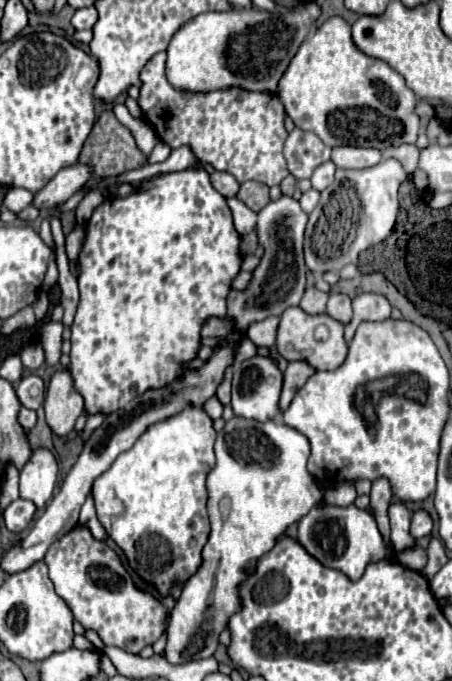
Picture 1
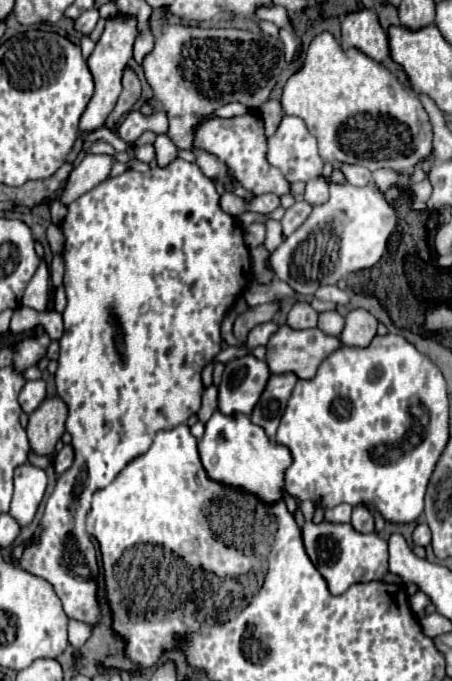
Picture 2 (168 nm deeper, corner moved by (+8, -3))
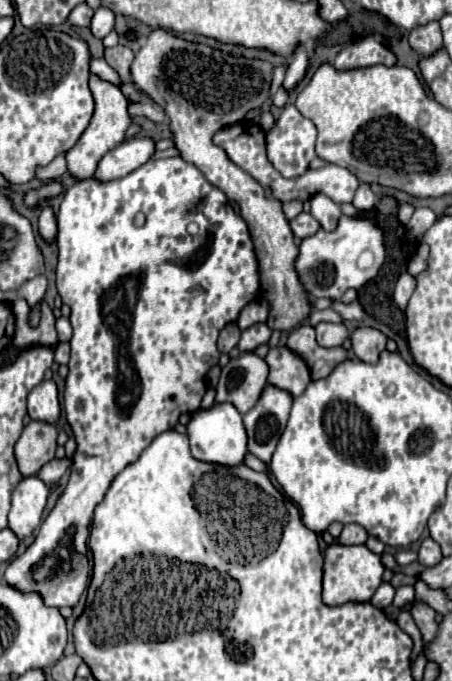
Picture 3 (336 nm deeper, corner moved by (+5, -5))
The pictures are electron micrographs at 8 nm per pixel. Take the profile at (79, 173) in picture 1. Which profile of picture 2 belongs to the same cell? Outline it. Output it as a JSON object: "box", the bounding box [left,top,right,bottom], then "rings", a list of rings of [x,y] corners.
{"box":[58,154,114,204],"rings":[[[86,154],[84,160],[70,172],[58,200],[62,204],[68,204],[68,202],[74,202],[76,198],[80,198],[82,194],[90,192],[94,186],[98,186],[100,182],[104,182],[108,178],[112,164],[114,164],[112,156]]]}

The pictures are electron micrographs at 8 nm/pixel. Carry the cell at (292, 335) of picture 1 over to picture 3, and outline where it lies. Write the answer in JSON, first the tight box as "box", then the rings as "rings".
{"box":[265,346,311,396],"rings":[[[285,346],[271,348],[265,362],[269,366],[267,382],[289,392],[291,396],[301,396],[311,382],[307,364]]]}

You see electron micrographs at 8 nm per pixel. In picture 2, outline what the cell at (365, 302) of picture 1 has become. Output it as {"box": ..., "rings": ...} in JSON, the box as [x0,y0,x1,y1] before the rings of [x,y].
{"box":[340,308,378,346],"rings":[[[354,308],[346,316],[344,330],[340,332],[340,340],[346,346],[368,346],[376,336],[378,320],[366,308]]]}

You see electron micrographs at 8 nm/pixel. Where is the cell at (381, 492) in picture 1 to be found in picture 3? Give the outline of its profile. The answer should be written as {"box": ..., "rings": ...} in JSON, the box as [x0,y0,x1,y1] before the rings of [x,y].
{"box":[337,524,369,546],"rings":[[[345,524],[343,532],[337,538],[337,542],[339,544],[347,544],[347,546],[355,546],[355,544],[365,544],[367,538],[369,536],[367,536],[363,526],[359,526],[359,524]]]}

